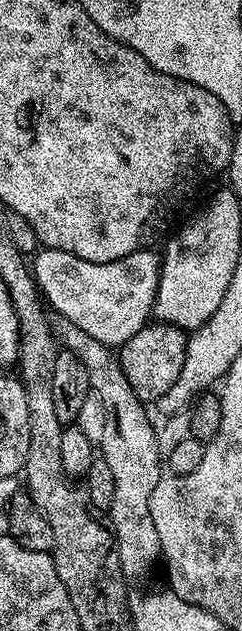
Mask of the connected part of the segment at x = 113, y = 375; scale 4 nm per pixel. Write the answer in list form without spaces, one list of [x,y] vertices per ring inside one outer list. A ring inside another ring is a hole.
[[[59,318],[53,329],[62,349],[75,354],[83,362],[90,389],[101,396],[101,404],[105,404],[107,409],[109,425],[101,443],[101,456],[113,471],[113,504],[109,522],[115,532],[115,545],[124,575],[143,574],[161,558],[157,528],[153,528],[153,516],[149,512],[153,488],[161,477],[159,435],[153,422],[151,426],[147,419],[148,407],[140,402],[133,388],[129,388],[129,380],[125,380],[118,357],[105,344],[93,340],[89,332],[81,332],[81,328],[68,318]]]

